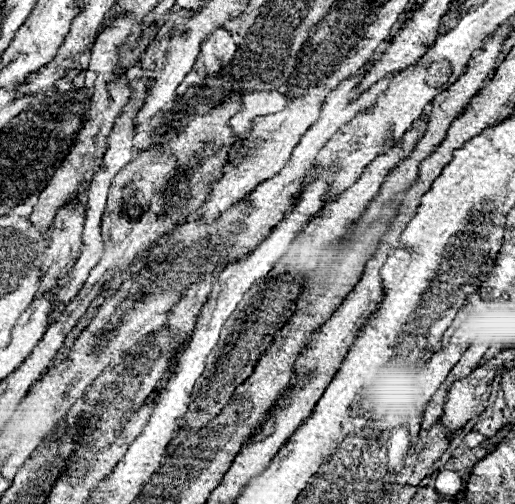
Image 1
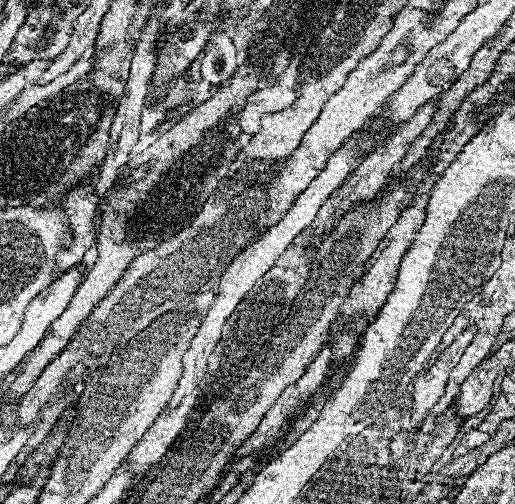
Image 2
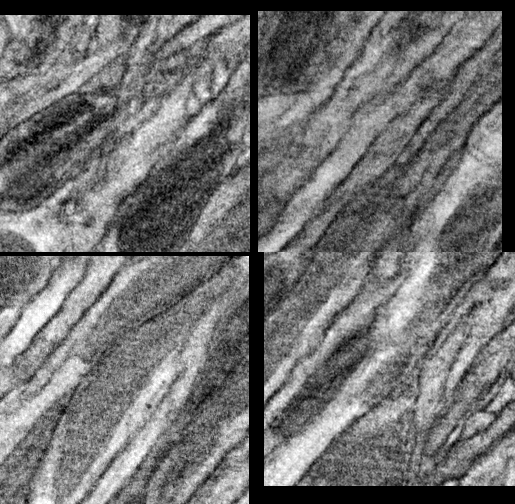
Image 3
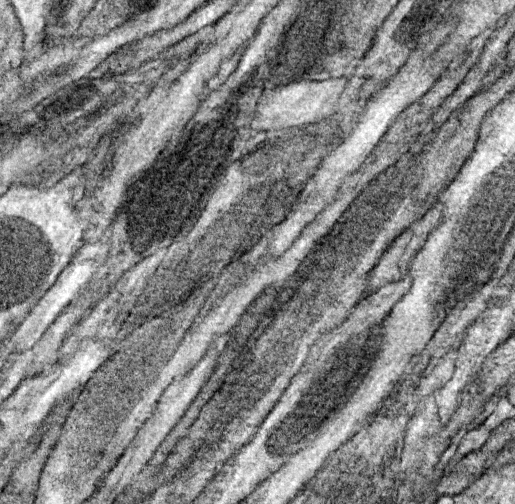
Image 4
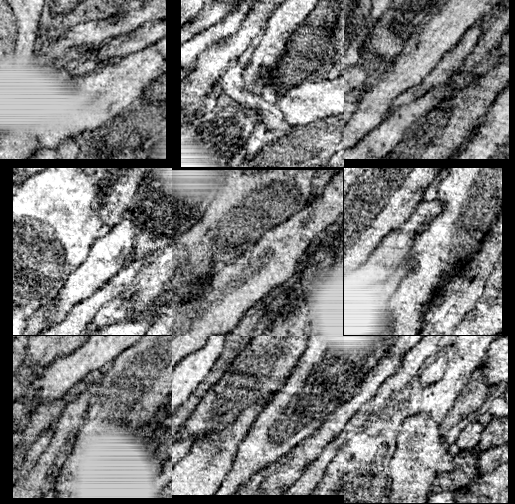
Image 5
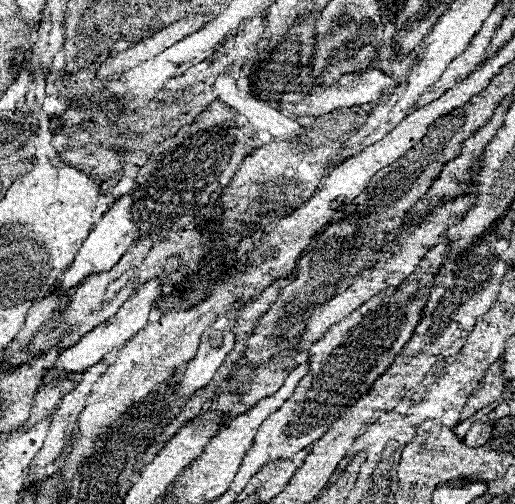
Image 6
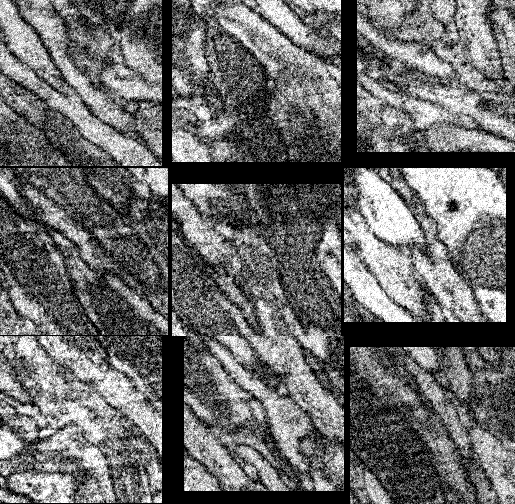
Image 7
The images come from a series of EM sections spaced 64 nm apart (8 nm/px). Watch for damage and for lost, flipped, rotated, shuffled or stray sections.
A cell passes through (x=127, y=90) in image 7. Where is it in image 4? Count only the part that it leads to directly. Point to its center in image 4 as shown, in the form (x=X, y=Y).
(x=300, y=103)

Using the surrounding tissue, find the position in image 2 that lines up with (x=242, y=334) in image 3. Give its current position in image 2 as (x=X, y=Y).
(x=251, y=330)

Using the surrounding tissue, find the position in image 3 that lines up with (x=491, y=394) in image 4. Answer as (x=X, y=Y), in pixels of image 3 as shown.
(x=497, y=376)

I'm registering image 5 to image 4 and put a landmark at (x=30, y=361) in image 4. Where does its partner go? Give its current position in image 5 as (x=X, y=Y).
(x=42, y=355)

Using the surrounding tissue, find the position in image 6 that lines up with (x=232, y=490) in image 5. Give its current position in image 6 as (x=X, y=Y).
(x=232, y=500)

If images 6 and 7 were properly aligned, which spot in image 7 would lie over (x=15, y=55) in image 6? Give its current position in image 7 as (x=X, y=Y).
(x=512, y=39)

